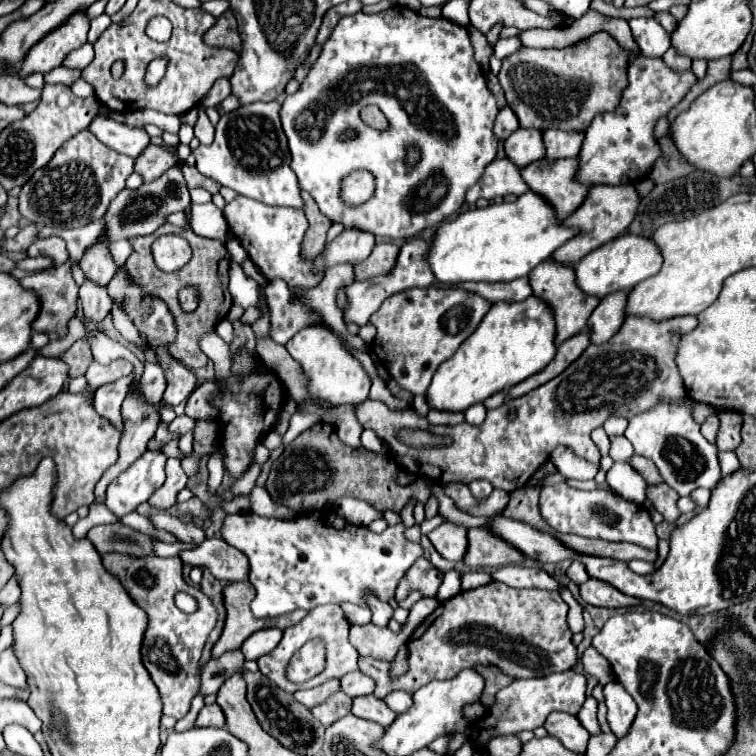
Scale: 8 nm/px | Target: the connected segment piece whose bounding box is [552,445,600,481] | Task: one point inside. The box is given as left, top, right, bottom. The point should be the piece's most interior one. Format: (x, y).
(570, 466)

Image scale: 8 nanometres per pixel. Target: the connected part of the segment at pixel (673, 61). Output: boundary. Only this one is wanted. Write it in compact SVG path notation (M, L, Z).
M672 47L662 55L662 61L666 63L666 67L668 69L672 69L672 71L678 71L678 73L684 73L686 69L690 69L690 59L684 59L684 57L678 57L674 51L672 51Z

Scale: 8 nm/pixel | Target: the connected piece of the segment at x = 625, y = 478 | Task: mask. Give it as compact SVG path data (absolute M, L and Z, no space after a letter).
M614 463L606 475L606 481L614 489L614 493L622 495L624 499L638 503L638 505L644 503L646 493L648 493L648 483L628 463Z

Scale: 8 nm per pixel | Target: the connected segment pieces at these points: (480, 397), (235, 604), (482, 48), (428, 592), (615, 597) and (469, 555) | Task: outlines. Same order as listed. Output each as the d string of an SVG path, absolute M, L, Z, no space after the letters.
M530 295L520 303L494 303L486 317L482 319L480 327L458 347L458 351L448 361L444 361L436 369L436 375L432 377L432 383L426 391L426 403L430 405L430 409L446 413L464 413L470 405L484 403L490 395L510 389L524 381L526 377L542 371L556 353L552 339L554 339L552 311L538 297Z
M240 581L240 583L230 583L224 589L224 603L226 603L226 625L222 631L222 637L218 639L218 643L212 649L212 657L220 657L222 653L230 651L230 649L238 649L252 633L260 631L260 629L268 629L268 627L278 627L278 629L286 629L290 625L296 625L304 619L304 615L308 615L308 611L292 611L284 617L274 617L274 619L256 619L250 613L251 601L255 597L255 589L248 581Z
M474 27L468 29L470 37L472 37L472 47L474 47L474 61L482 67L484 73L488 73L488 59L492 57L492 45L486 41L486 37L476 31Z
M424 557L416 559L416 563L404 573L398 589L396 589L396 601L402 601L412 591L420 591L422 597L434 597L438 587L442 583L442 573L432 567L430 561Z
M588 579L584 585L580 585L580 595L586 603L596 607L628 607L640 603L638 599L620 593L616 587L600 579Z
M484 527L468 529L468 551L462 559L466 565L482 569L482 567L504 567L512 563L522 563L524 555L514 551L514 547L508 547L502 539L496 539L490 531L484 531Z

